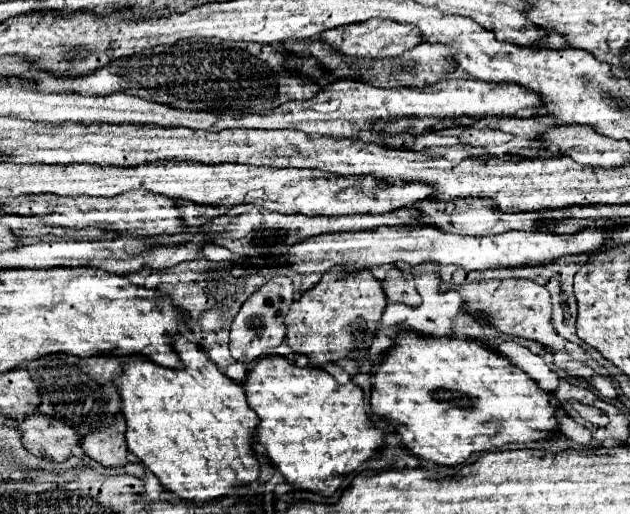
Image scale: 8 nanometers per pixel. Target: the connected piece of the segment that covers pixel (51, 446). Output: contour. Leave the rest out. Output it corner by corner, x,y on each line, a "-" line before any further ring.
30,415
24,419
20,429
24,447
32,455
54,463
70,459
74,447
80,445
80,435
54,417

